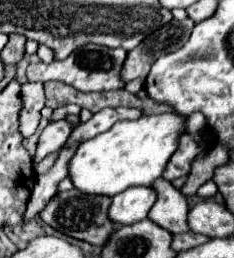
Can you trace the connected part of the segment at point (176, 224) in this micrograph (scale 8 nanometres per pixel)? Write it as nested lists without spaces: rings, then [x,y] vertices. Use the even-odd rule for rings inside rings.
[[[156,180],[152,184],[158,192],[158,200],[152,206],[148,218],[154,220],[158,226],[166,228],[172,234],[182,234],[182,232],[190,232],[188,226],[188,202],[184,198],[184,194],[180,190],[176,190],[170,182],[166,180]]]

